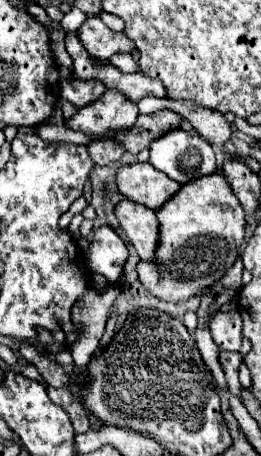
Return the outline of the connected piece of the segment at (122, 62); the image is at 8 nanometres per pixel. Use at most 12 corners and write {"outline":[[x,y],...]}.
{"outline":[[116,54],[110,64],[122,72],[136,72],[130,54]]}

